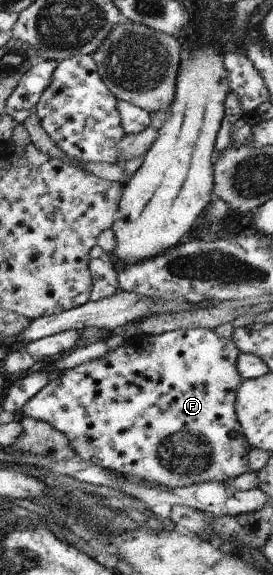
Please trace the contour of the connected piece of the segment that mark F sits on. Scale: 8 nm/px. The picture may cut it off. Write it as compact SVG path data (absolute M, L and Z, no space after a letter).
M180 328L155 336L134 335L132 338L126 339L123 345L114 350L108 350L106 355L64 370L59 376L56 376L56 379L50 380L31 397L23 405L21 411L24 417L28 416L46 422L49 426L63 433L68 438L70 447L72 451L75 451L78 460L93 463L101 467L102 470L112 472L126 480L136 483L141 481L153 483L164 486L165 489L188 487L202 482L225 483L250 471L247 457L252 447L242 433L235 410L236 392L243 381L236 367L236 360L239 355L240 351L232 339L221 338L216 335L215 330L207 330L206 328L188 328L187 330Z

